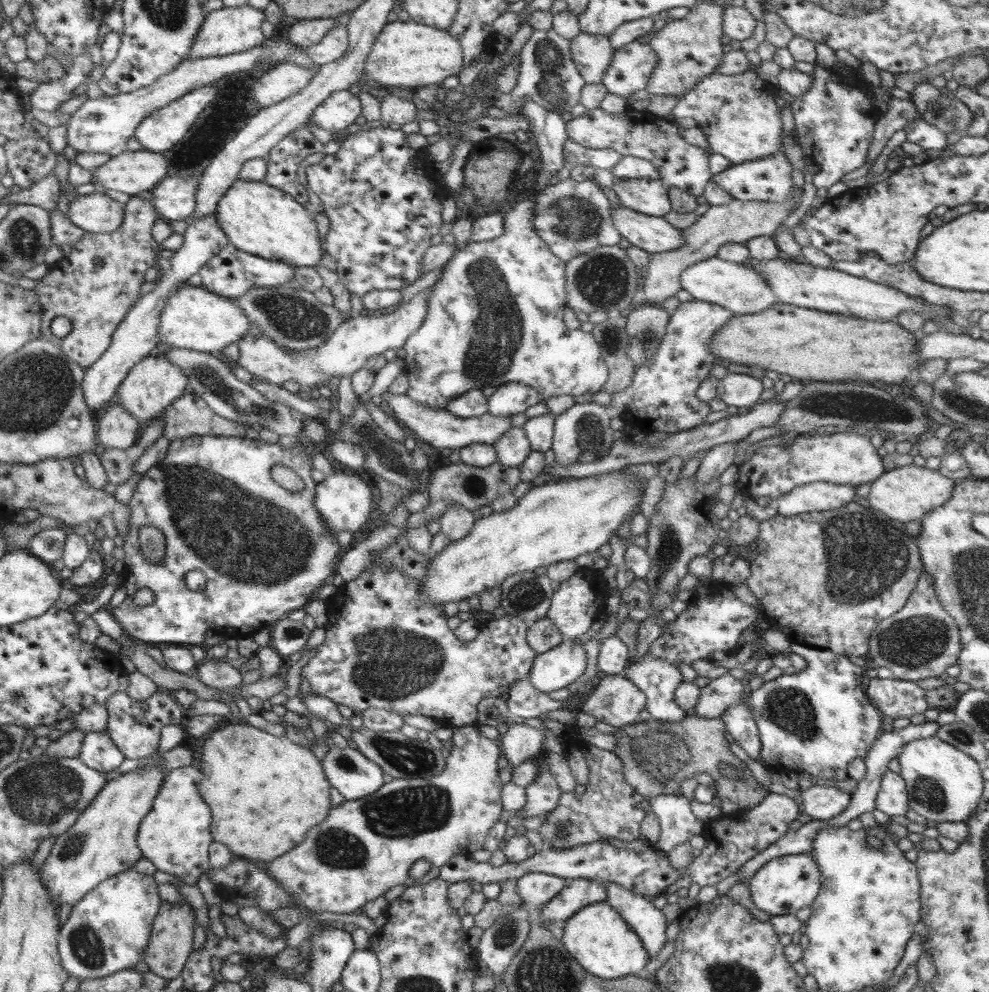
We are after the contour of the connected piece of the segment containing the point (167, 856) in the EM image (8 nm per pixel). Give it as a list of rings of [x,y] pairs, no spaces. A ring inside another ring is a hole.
[[[194,766],[175,768],[164,775],[152,808],[140,823],[137,838],[138,848],[146,860],[160,872],[172,874],[188,886],[196,886],[198,878],[209,869],[209,848],[212,844],[210,808],[196,792],[200,772]]]

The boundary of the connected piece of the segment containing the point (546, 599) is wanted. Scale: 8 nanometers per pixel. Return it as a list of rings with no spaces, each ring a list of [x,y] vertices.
[[[532,570],[508,576],[499,587],[502,610],[527,624],[546,617],[554,592],[551,583],[548,575],[536,575]]]

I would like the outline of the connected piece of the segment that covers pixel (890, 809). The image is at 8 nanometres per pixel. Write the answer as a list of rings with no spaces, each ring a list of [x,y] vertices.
[[[888,769],[882,776],[875,808],[890,816],[904,815],[910,810],[906,781],[900,774]]]

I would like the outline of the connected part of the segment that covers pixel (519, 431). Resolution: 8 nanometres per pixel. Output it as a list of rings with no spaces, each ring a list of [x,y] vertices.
[[[522,426],[512,427],[493,444],[497,462],[506,468],[520,467],[532,452]]]

